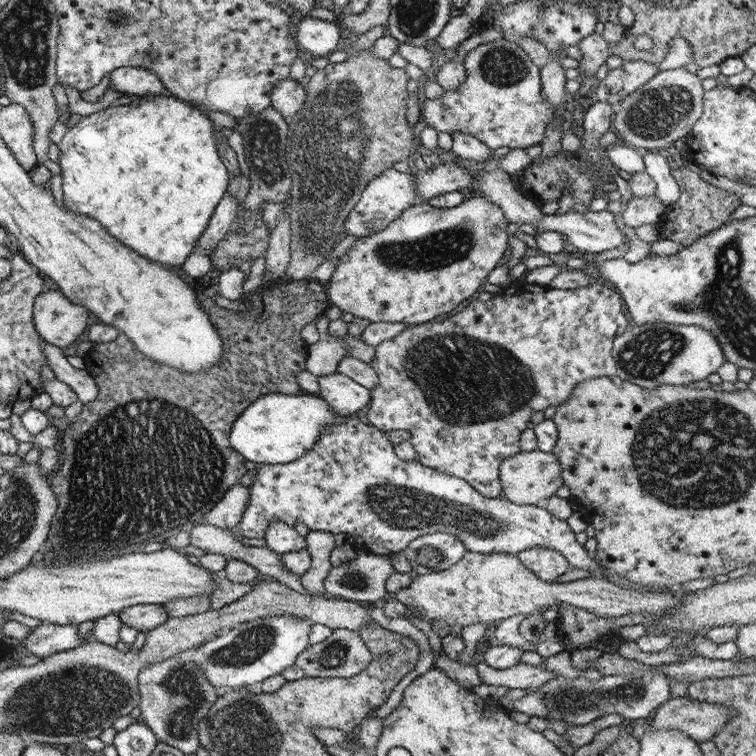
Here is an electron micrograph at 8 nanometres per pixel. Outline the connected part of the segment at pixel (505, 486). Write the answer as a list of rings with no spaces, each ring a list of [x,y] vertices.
[[[541,450],[518,451],[500,463],[499,478],[503,497],[520,506],[541,505],[563,486],[560,462],[551,452]]]

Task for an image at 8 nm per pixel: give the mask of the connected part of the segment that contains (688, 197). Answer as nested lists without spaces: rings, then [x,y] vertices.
[[[689,167],[673,169],[672,174],[678,183],[680,196],[658,220],[658,230],[662,239],[680,242],[684,247],[688,247],[697,238],[730,221],[732,213],[742,204],[742,200],[734,192],[708,183],[706,179],[702,179],[700,173],[690,170]]]

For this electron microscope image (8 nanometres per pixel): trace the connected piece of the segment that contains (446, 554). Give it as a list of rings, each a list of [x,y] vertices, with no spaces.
[[[444,532],[420,536],[403,551],[404,558],[417,574],[446,570],[466,552],[463,543]]]

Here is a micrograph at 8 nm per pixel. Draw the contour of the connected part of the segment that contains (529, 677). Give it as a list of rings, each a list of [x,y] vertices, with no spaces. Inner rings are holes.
[[[480,662],[476,666],[481,684],[492,686],[507,686],[512,688],[537,689],[544,686],[546,682],[554,680],[558,674],[542,668],[541,665],[518,663],[506,670],[496,670],[488,666],[485,662]]]

